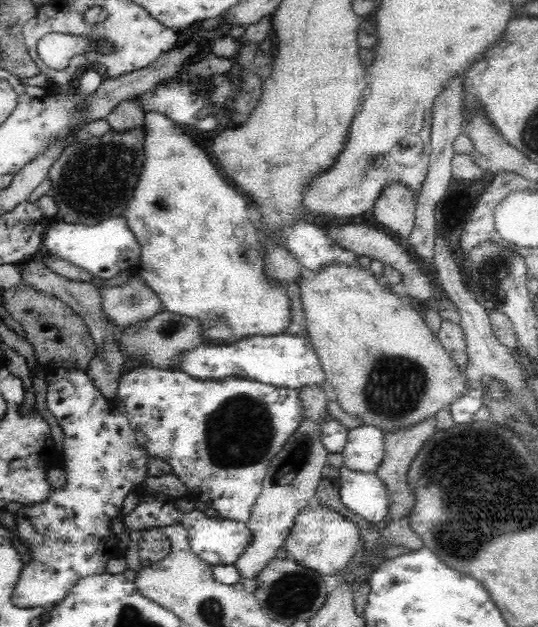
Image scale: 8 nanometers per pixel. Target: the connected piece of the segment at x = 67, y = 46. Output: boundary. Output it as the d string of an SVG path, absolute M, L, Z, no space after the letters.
M72 32L45 34L37 44L39 57L48 68L66 70L72 58L88 53L89 47L96 55L108 55L108 41L100 38L88 39L87 36L75 36Z

